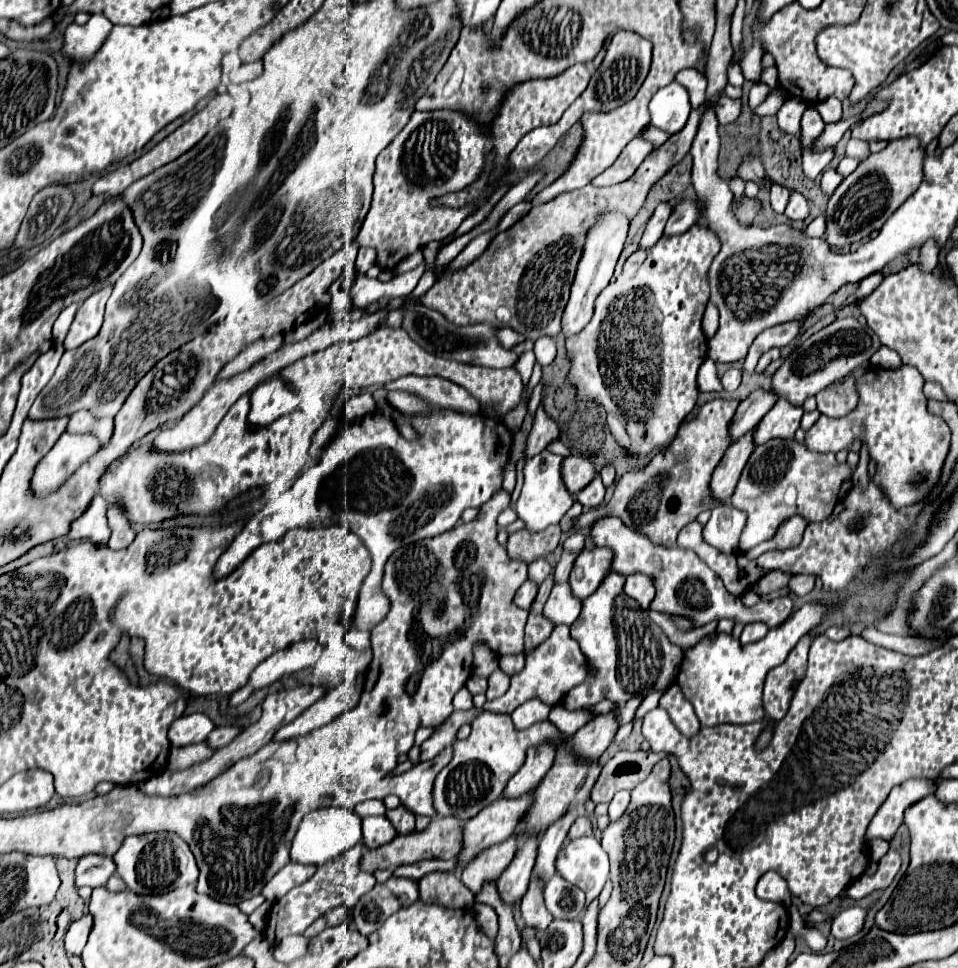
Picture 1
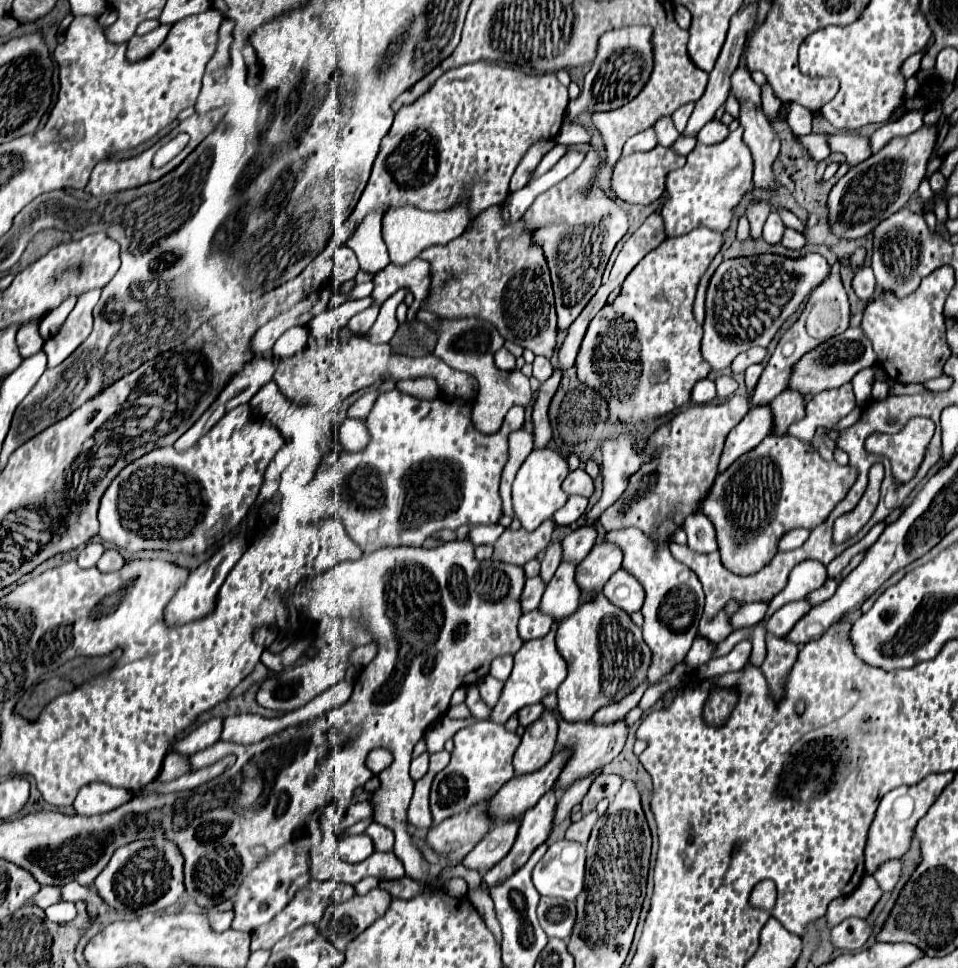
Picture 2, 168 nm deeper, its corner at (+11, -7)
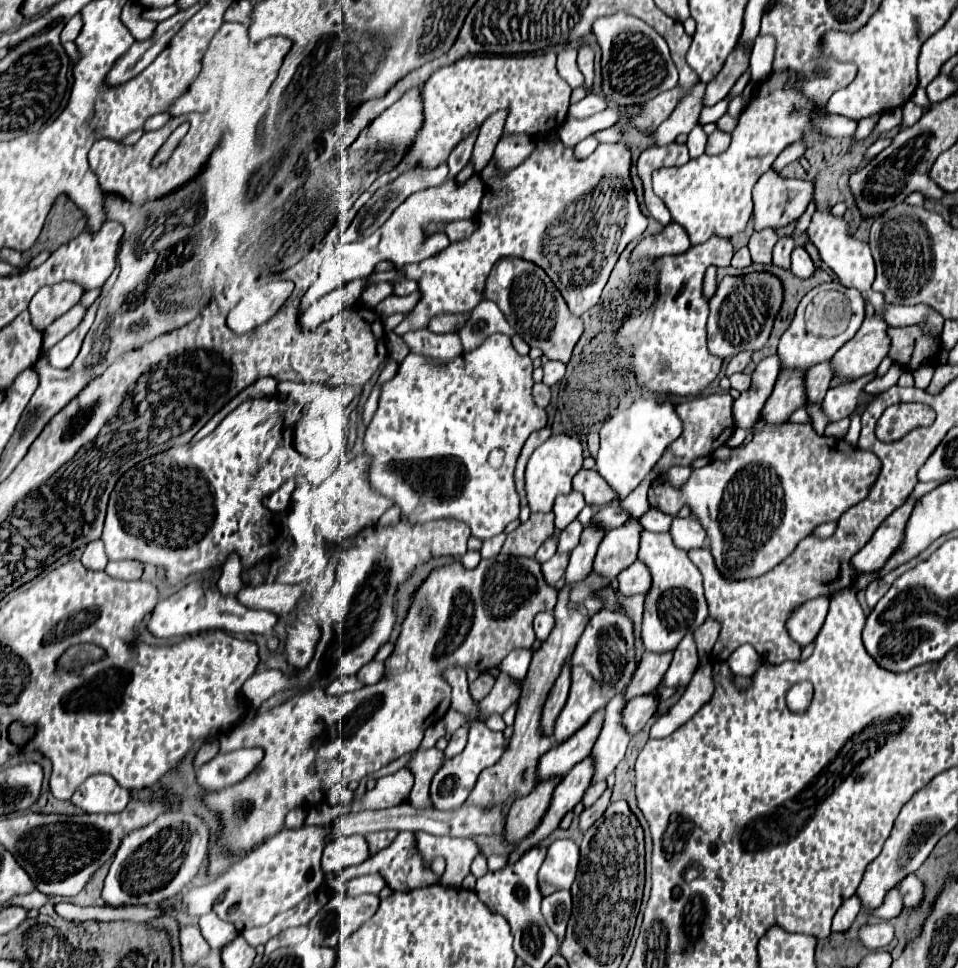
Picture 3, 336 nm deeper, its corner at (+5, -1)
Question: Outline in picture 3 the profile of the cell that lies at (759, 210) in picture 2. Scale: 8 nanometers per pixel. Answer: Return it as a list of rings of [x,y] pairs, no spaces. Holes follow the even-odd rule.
[[[761,230],[759,234],[753,234],[749,240],[749,250],[751,250],[751,258],[755,264],[771,264],[771,254],[773,254],[773,246],[777,242],[777,234],[773,230]]]

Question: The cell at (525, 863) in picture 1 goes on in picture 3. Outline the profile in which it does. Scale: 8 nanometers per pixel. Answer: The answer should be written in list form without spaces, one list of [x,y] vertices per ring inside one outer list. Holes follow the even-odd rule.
[[[585,758],[583,762],[579,762],[575,768],[571,768],[571,772],[561,780],[561,784],[555,788],[551,806],[547,810],[547,814],[543,816],[543,822],[539,824],[539,830],[535,830],[535,834],[527,836],[519,848],[509,856],[509,862],[515,862],[515,858],[519,858],[519,854],[523,854],[527,848],[535,846],[539,840],[547,838],[561,822],[561,818],[573,810],[573,806],[577,802],[581,802],[583,794],[587,792],[587,788],[591,786],[591,776],[595,772],[593,766],[593,758]]]

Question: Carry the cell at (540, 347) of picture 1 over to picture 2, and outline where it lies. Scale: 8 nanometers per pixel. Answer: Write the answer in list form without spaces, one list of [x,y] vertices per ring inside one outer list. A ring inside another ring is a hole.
[[[535,356],[535,360],[533,360],[533,376],[535,376],[539,382],[543,382],[543,380],[547,380],[547,378],[551,376],[551,372],[553,372],[553,366],[551,366],[549,358],[545,358],[545,356]]]

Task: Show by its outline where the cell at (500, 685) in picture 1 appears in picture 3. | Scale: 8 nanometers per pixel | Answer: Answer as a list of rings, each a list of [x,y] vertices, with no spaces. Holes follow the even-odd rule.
[[[499,674],[491,692],[479,702],[479,708],[477,708],[479,718],[487,720],[491,714],[503,714],[511,704],[517,702],[519,694],[521,690],[517,682],[513,682],[511,676],[507,674]]]

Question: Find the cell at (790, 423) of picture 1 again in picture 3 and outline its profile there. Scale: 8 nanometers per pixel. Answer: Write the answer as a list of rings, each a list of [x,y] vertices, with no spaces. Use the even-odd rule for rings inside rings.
[[[831,362],[815,364],[805,374],[805,386],[807,386],[807,400],[809,402],[821,402],[825,398],[825,392],[829,390],[829,382],[835,378],[835,370],[831,368]]]

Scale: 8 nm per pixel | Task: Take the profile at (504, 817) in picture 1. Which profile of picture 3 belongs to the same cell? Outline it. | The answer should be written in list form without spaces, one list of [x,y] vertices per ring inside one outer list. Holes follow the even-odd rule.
[[[603,710],[595,712],[587,720],[587,726],[583,726],[583,730],[577,730],[567,742],[563,742],[563,746],[553,746],[543,756],[543,760],[539,760],[539,780],[557,774],[567,774],[577,762],[585,760],[599,738],[601,726],[603,726]]]

